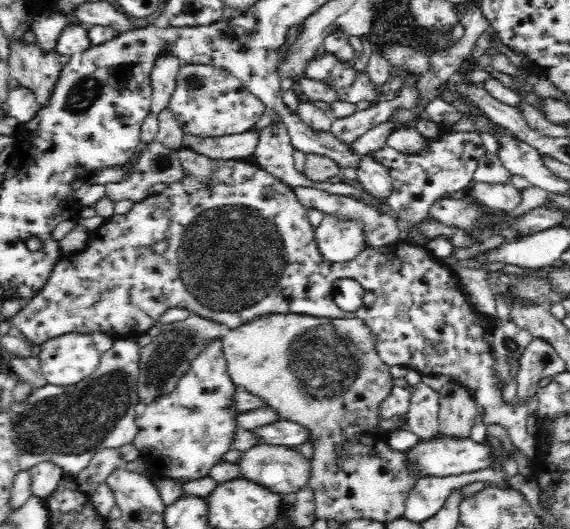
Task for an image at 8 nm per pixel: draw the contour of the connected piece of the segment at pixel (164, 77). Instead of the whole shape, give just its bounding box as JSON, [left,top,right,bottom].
[150,55,182,117]

